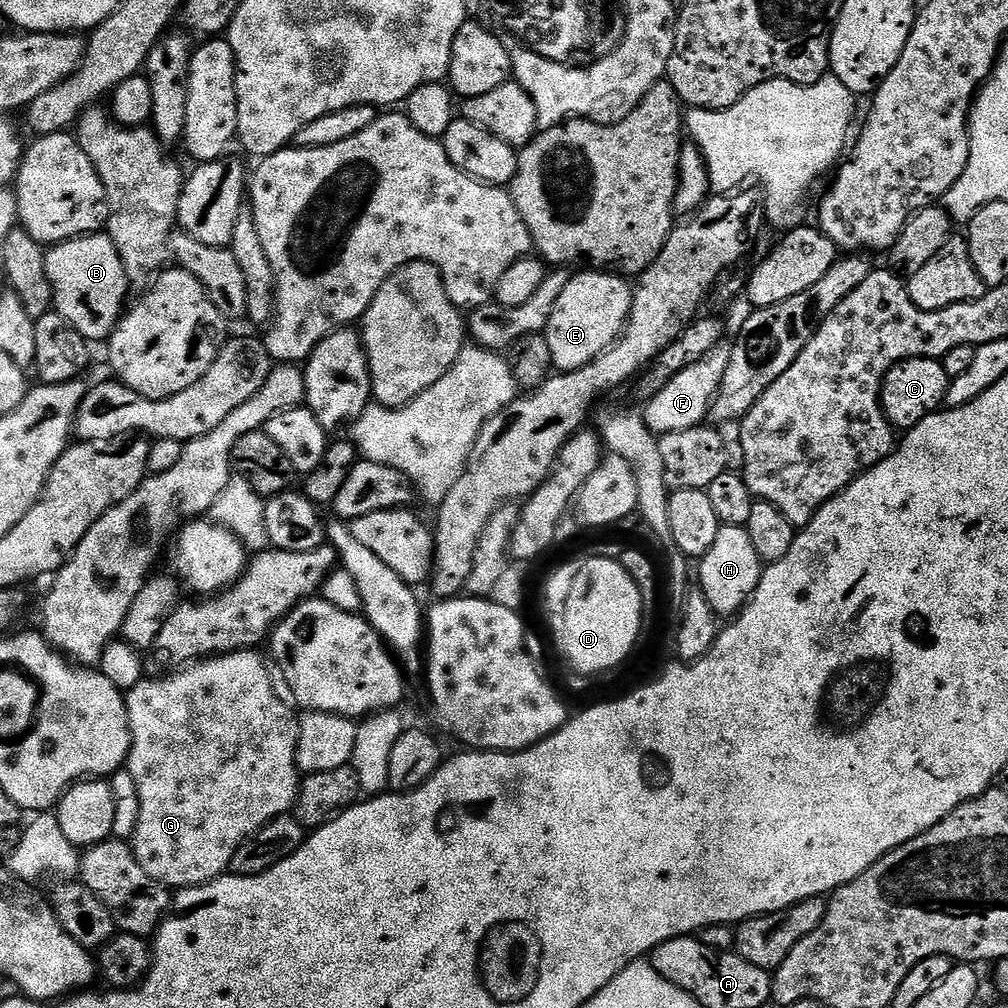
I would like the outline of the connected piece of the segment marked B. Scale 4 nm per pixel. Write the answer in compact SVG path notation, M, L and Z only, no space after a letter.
M93 234L91 236L79 236L76 240L67 240L61 244L49 247L46 252L46 274L48 275L48 281L52 287L52 303L55 311L60 313L60 317L65 320L68 325L73 328L78 334L82 334L85 340L89 342L107 341L108 337L112 335L112 332L116 328L116 323L119 322L122 313L125 311L126 303L124 304L124 295L127 294L128 288L130 289L130 281L126 270L122 266L122 258L118 254L118 250L114 246L114 242L108 237L107 234Z

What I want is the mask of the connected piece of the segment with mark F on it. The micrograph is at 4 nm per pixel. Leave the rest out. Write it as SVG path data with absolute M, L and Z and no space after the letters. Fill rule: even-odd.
M718 346L701 360L695 360L694 363L684 367L681 372L669 378L666 386L662 386L658 394L651 396L645 403L648 405L642 409L644 421L650 431L655 432L657 437L661 437L674 434L678 430L701 427L709 419L712 401L720 393L720 383L726 374L731 353L731 347Z

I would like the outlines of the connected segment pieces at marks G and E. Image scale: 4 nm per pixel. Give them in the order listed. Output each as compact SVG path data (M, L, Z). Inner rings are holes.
M245 650L209 656L207 660L187 665L171 674L160 674L157 680L151 678L139 680L134 687L127 689L126 703L132 731L132 749L128 752L126 771L130 774L130 778L134 778L134 786L138 786L140 803L138 826L130 843L138 866L142 866L142 870L146 870L150 878L154 878L169 890L209 884L212 880L225 875L231 869L234 850L238 850L238 846L242 846L244 840L250 839L274 818L289 815L296 807L296 795L300 792L302 779L301 771L296 767L296 742L300 733L298 716L297 713L292 713L293 705L287 699L284 701L282 697L276 696L272 676L268 673L269 661L267 659L264 661L258 653L259 651L256 650Z
M580 270L566 282L566 290L550 314L548 331L552 367L560 372L573 372L602 354L616 341L632 309L633 285L625 277L603 270Z

